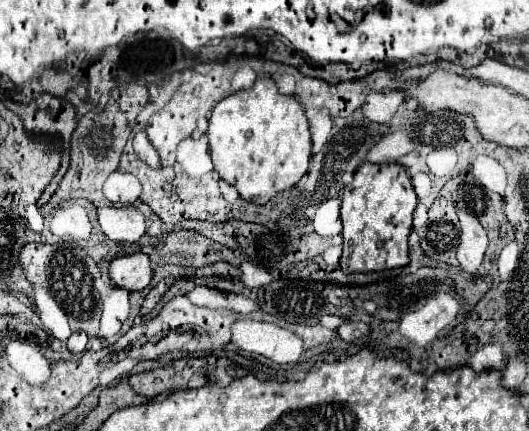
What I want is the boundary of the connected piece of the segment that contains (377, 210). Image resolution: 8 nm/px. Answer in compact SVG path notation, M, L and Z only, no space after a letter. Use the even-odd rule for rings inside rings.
M364 162L354 180L344 188L340 218L344 224L344 252L340 258L342 272L390 270L408 264L408 234L412 230L412 214L416 208L416 192L400 164Z

